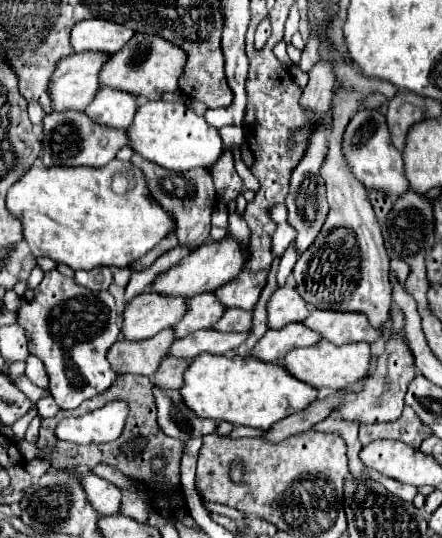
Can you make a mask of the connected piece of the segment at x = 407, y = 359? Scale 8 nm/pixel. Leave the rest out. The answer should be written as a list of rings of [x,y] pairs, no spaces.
[[[396,335],[388,339],[384,353],[376,359],[374,371],[364,379],[364,383],[358,387],[360,391],[356,395],[346,397],[346,405],[338,409],[340,417],[344,421],[358,421],[358,423],[380,423],[380,421],[394,421],[402,415],[404,407],[404,393],[408,389],[408,383],[416,377],[414,371],[414,359],[412,353],[404,341],[404,337]]]

